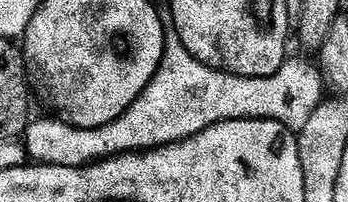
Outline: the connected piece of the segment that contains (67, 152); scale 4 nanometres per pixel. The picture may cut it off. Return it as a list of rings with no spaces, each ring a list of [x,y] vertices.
[[[168,31],[163,42],[163,54],[155,75],[117,120],[91,130],[72,129],[59,124],[47,124],[43,120],[32,121],[23,137],[23,145],[34,163],[71,166],[82,168],[86,164],[96,163],[99,160],[109,159],[113,156],[126,155],[130,152],[149,151],[153,148],[176,144],[188,137],[227,120],[269,120],[274,121],[285,131],[298,134],[313,116],[316,108],[324,101],[325,85],[320,69],[311,61],[286,59],[283,67],[265,79],[244,79],[242,76],[221,72],[209,68],[198,62],[183,46],[182,40],[174,31]]]

